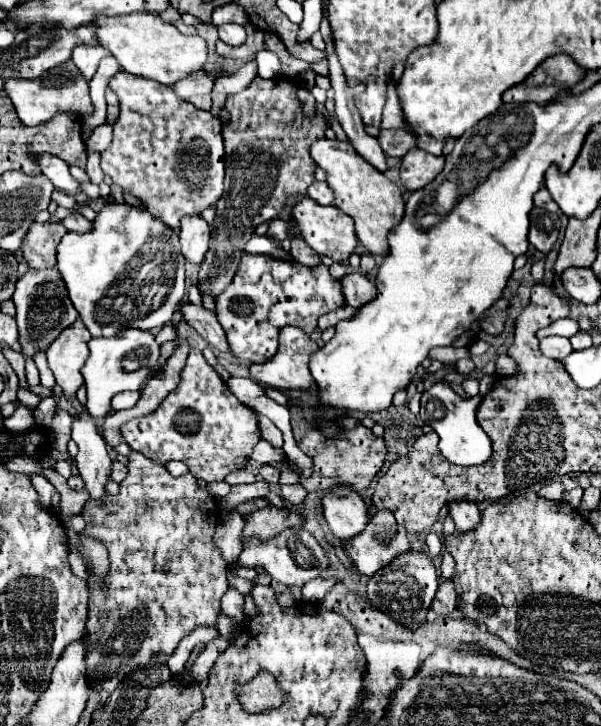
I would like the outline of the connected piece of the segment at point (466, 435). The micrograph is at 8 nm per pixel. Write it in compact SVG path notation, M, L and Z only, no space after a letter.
M437 382L431 388L423 390L421 394L421 420L429 424L437 436L439 436L439 450L441 454L459 466L477 466L489 460L491 456L491 440L483 432L483 428L475 420L477 406L481 402L481 396L459 396L453 392L453 388L447 382Z

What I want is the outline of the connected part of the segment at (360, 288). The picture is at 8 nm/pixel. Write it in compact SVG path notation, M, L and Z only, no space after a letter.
M351 272L341 278L343 294L345 294L345 304L353 308L361 308L363 304L371 302L375 298L375 284L363 276L361 272Z

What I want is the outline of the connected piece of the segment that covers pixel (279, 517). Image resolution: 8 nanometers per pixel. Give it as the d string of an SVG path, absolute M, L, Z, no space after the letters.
M267 506L263 510L255 510L253 514L245 516L245 528L243 528L243 542L249 538L269 540L277 534L281 534L287 528L299 526L301 516L289 510L279 510L275 506Z

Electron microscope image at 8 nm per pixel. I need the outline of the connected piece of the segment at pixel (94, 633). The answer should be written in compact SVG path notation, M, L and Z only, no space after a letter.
M139 452L129 454L129 474L121 482L117 496L107 496L107 504L85 504L81 510L87 526L83 532L99 536L109 550L111 572L107 586L101 588L91 576L89 584L89 654L87 654L87 676L91 682L117 674L127 676L131 668L143 668L157 654L159 662L171 656L179 640L191 634L197 626L217 626L221 614L221 598L229 584L225 578L225 562L213 544L215 524L219 522L219 506L205 488L197 484L191 474L173 478L163 464L155 464L151 458Z

